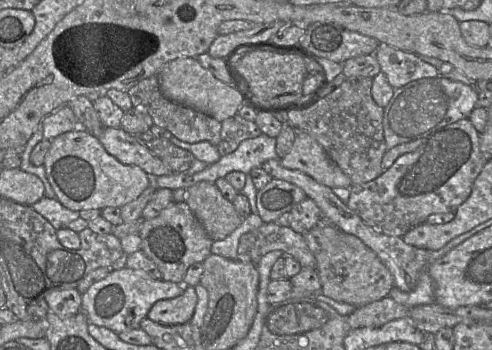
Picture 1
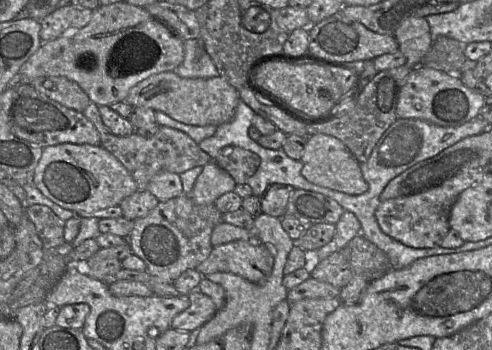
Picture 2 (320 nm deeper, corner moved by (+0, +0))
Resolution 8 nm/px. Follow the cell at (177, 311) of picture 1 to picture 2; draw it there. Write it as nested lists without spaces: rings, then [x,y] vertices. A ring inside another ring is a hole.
[[[199,290],[192,291],[187,298],[189,307],[175,316],[171,328],[191,332],[211,320],[218,309],[213,300]]]

